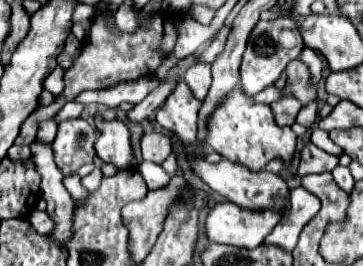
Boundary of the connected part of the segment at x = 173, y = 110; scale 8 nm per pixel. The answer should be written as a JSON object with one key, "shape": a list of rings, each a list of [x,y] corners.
{"shape":[[[180,81],[176,89],[168,95],[164,105],[156,113],[156,121],[170,133],[178,135],[184,145],[196,145],[198,143],[198,109],[202,101],[198,101],[190,87]]]}

